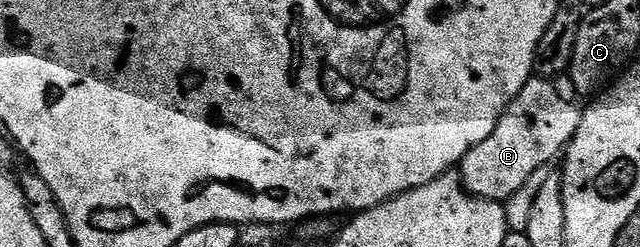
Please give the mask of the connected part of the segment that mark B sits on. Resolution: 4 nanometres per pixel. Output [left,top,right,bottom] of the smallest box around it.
[460,76,582,203]

